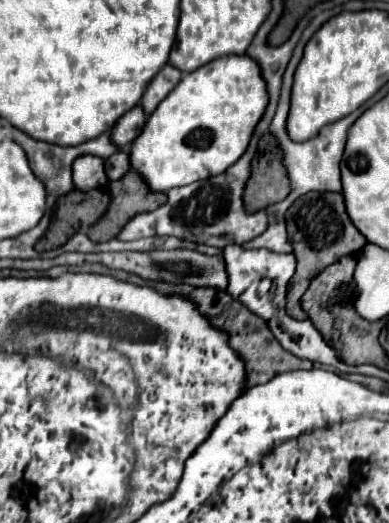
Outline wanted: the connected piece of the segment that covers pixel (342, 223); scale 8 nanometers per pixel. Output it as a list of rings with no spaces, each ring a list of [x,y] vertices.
[[[306,193],[306,197],[298,197],[294,205],[286,211],[286,227],[288,241],[294,247],[294,255],[298,261],[298,269],[290,281],[290,289],[286,295],[288,313],[294,319],[306,319],[306,313],[300,307],[300,297],[308,289],[310,281],[328,265],[338,261],[344,255],[358,253],[368,241],[358,233],[344,209],[342,193]]]

